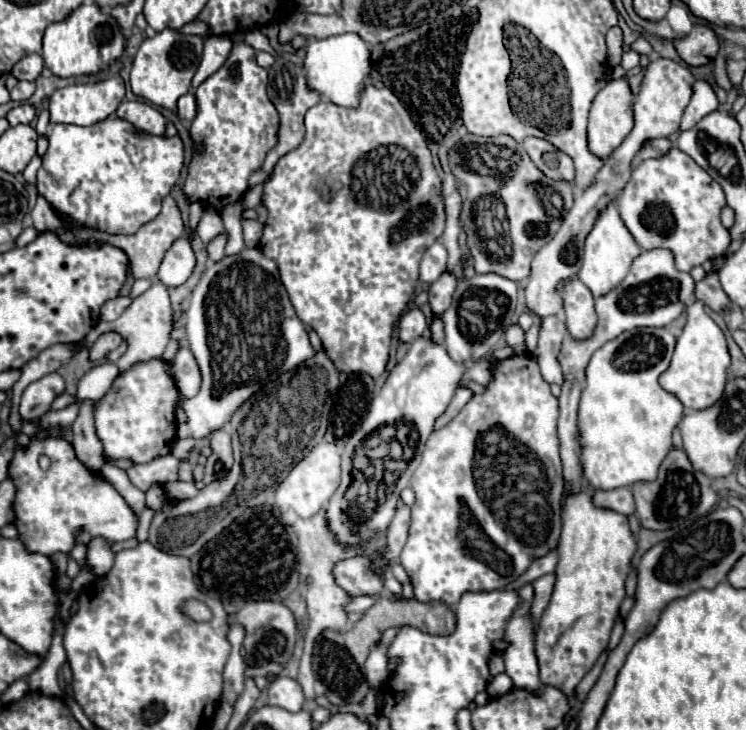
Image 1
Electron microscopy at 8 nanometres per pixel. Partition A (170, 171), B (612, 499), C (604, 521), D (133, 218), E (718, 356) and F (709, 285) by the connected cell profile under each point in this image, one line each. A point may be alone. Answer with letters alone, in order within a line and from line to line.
A D
B
C
E
F

